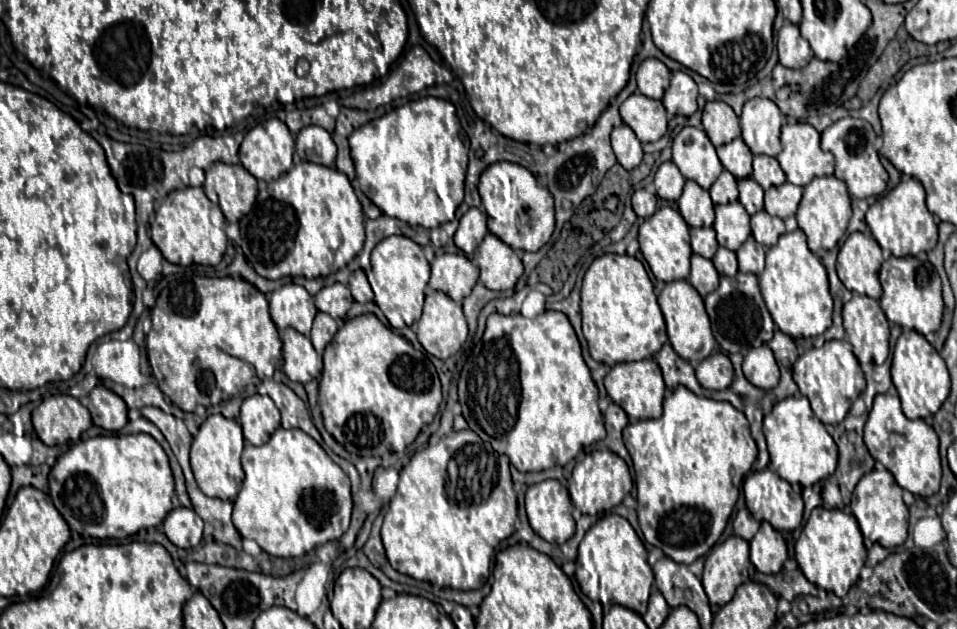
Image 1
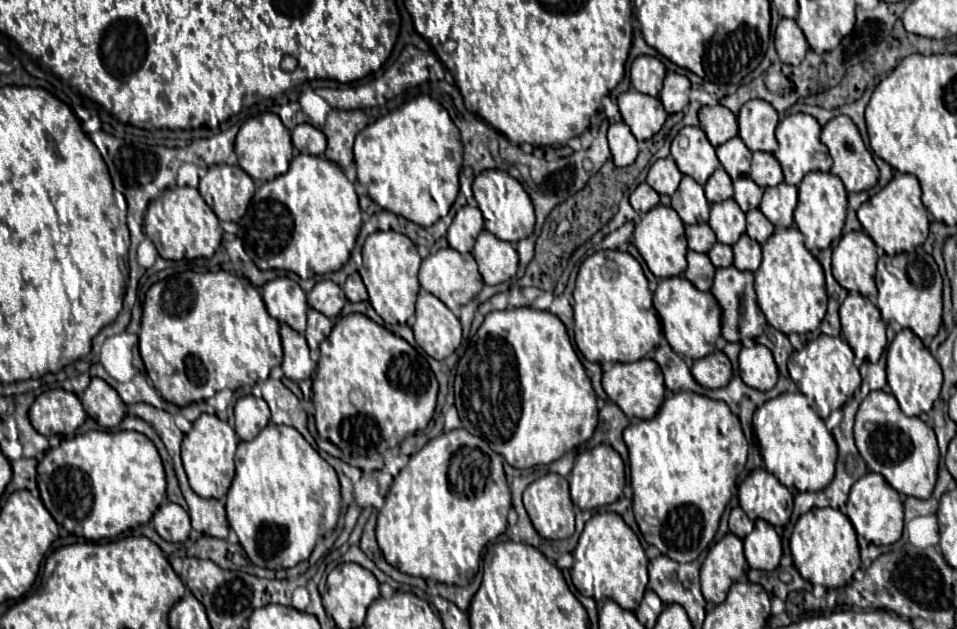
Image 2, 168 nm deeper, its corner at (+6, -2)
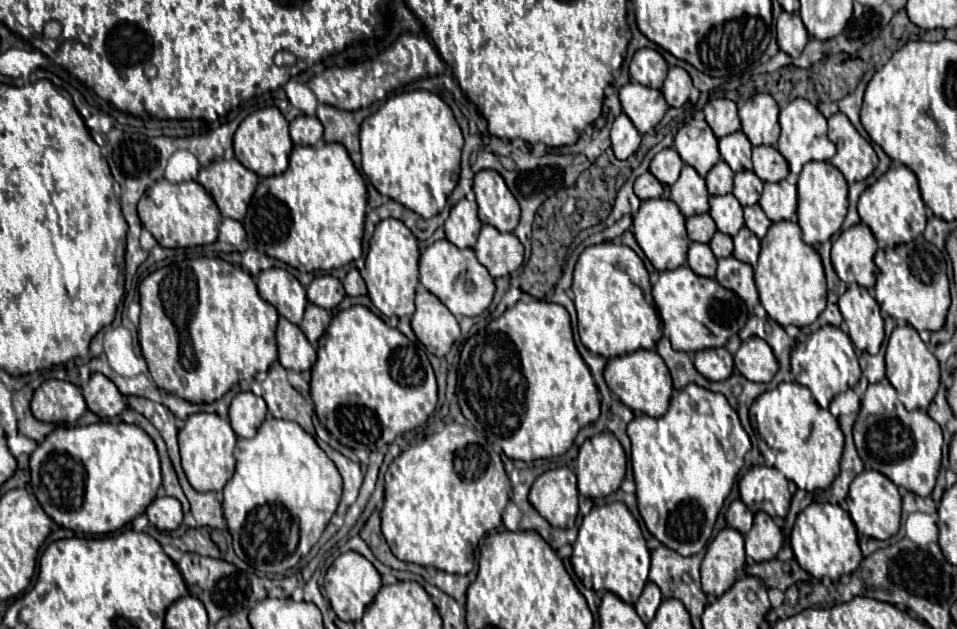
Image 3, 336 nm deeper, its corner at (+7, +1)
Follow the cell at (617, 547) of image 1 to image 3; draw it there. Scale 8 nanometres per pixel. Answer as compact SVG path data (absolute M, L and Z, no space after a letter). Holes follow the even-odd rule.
M609 503L593 507L591 513L583 519L579 527L579 537L573 543L571 565L577 577L589 589L607 589L615 593L625 603L635 603L639 599L648 575L651 563L651 551L645 545L643 533L635 517L629 513L625 503Z

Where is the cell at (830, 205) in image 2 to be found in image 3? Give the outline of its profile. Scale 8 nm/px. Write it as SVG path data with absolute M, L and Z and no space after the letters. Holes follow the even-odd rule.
M811 161L803 167L797 181L797 219L799 227L803 229L803 241L807 245L825 243L831 239L833 233L841 229L841 223L847 215L847 181L837 167L827 161Z

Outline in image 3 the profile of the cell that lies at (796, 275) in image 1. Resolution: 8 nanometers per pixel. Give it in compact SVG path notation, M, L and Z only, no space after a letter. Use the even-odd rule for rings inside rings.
M793 221L773 223L769 227L769 233L761 239L759 263L755 267L755 283L767 315L783 327L807 327L826 307L827 284L821 257L813 247L803 243L801 227Z

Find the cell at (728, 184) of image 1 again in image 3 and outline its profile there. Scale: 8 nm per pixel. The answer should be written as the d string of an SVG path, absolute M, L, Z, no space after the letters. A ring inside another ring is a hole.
M719 161L705 177L711 195L727 195L733 189L733 171L725 161Z

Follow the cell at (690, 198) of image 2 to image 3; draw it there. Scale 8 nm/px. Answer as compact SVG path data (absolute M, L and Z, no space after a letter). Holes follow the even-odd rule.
M689 165L683 167L677 183L671 185L671 199L677 203L679 211L685 217L709 211L709 193L705 187L705 179L699 177L697 171Z

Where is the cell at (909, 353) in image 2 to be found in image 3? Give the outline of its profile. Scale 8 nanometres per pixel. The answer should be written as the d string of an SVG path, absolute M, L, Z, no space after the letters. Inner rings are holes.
M897 325L887 341L887 379L897 389L905 409L927 409L939 389L939 361L911 325Z

